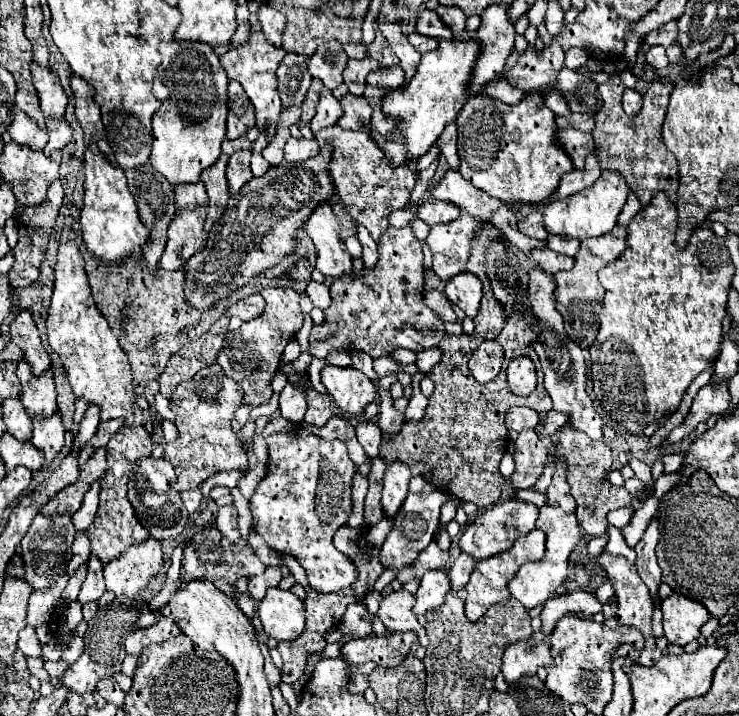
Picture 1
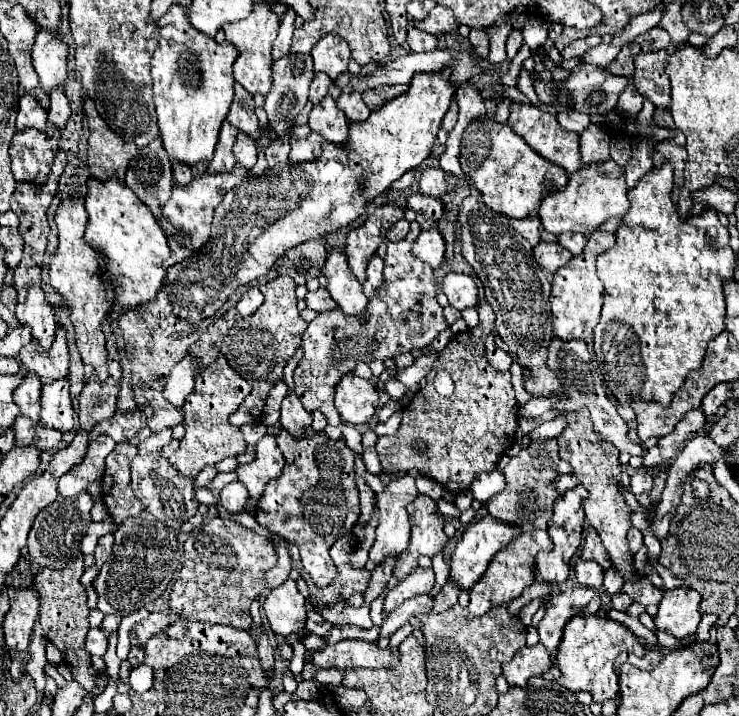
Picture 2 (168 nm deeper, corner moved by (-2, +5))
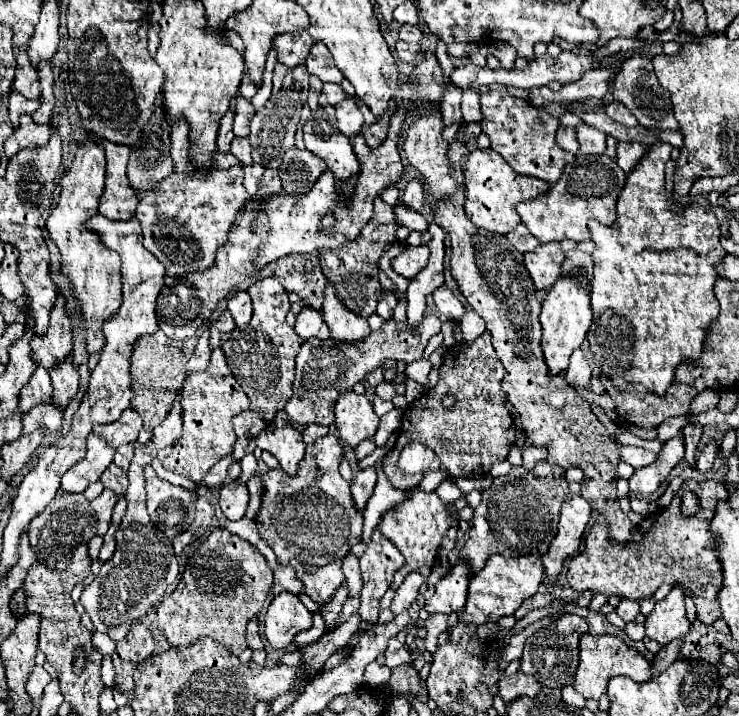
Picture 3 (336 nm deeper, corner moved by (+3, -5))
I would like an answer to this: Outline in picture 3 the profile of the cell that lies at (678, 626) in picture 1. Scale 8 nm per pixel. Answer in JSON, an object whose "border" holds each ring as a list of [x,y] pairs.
{"border":[[[677,587],[671,589],[671,593],[663,601],[657,601],[655,609],[645,621],[647,637],[655,639],[661,647],[687,635],[689,629],[691,629],[691,623],[685,613],[683,591]]]}

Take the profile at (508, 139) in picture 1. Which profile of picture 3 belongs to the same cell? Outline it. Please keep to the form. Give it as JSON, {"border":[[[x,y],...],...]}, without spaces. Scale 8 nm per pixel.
{"border":[[[473,149],[465,155],[465,165],[463,165],[463,185],[465,185],[465,211],[469,219],[475,223],[475,227],[483,227],[489,233],[499,233],[507,235],[513,231],[521,219],[515,211],[515,205],[527,199],[533,199],[541,193],[549,191],[549,183],[535,179],[535,177],[525,177],[515,173],[509,163],[497,155],[493,149]]]}

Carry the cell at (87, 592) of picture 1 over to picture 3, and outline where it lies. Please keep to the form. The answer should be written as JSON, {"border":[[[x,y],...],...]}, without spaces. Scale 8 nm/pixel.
{"border":[[[111,525],[109,531],[103,535],[103,547],[101,547],[101,553],[99,553],[99,561],[105,563],[107,559],[113,557],[113,551],[115,551],[115,527]]]}

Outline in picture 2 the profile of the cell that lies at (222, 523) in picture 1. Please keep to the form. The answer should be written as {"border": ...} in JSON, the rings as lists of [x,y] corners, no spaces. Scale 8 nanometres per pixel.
{"border":[[[238,481],[226,485],[226,487],[222,489],[222,493],[220,493],[220,503],[222,503],[222,507],[224,507],[226,511],[230,511],[230,513],[240,513],[240,511],[244,511],[246,501],[248,501],[248,491],[246,491],[246,487],[244,487],[242,483],[238,483]]]}

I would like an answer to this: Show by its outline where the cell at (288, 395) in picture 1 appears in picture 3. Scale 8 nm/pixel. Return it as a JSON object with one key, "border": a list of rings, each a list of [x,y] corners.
{"border":[[[293,425],[266,428],[257,436],[257,439],[255,438],[255,443],[259,449],[273,453],[279,459],[279,465],[287,471],[287,475],[295,475],[297,463],[305,455],[305,443],[301,431]]]}

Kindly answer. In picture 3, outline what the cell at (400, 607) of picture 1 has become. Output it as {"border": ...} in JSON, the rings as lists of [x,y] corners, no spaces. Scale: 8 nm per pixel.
{"border":[[[411,571],[407,577],[405,577],[405,581],[401,583],[401,587],[397,589],[397,593],[395,593],[395,599],[391,601],[391,613],[393,615],[399,615],[399,613],[403,613],[403,611],[407,611],[409,607],[411,607],[411,603],[417,599],[417,595],[419,595],[419,587],[421,587],[421,583],[423,583],[425,579],[417,573],[417,571]]]}

